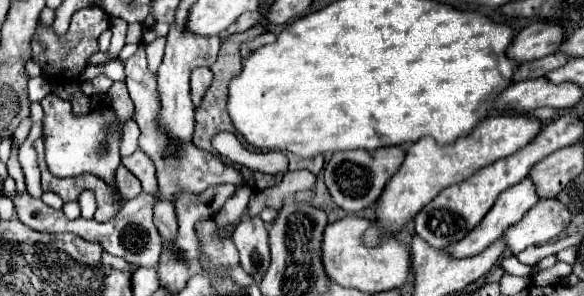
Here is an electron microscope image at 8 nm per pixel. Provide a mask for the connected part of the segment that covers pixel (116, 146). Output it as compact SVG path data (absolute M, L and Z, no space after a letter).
M46 95L40 101L44 109L44 137L46 137L46 163L56 177L72 177L82 173L92 173L100 177L108 187L116 189L116 169L120 167L120 135L116 131L118 121L112 109L92 111L88 115L76 117L72 105L56 95Z

